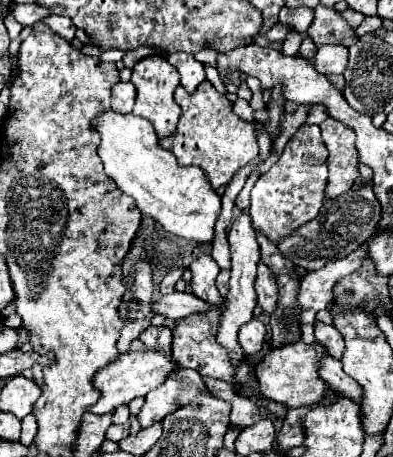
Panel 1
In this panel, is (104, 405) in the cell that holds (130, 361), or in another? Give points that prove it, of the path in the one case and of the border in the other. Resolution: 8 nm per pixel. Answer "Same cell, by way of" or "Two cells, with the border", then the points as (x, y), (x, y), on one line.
Same cell, by way of (118, 382)

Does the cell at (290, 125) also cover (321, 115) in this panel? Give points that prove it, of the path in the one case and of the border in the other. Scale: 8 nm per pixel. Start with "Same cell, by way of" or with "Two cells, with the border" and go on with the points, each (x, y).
Two cells, with the border (306, 124), (307, 116), (312, 108), (312, 105)

